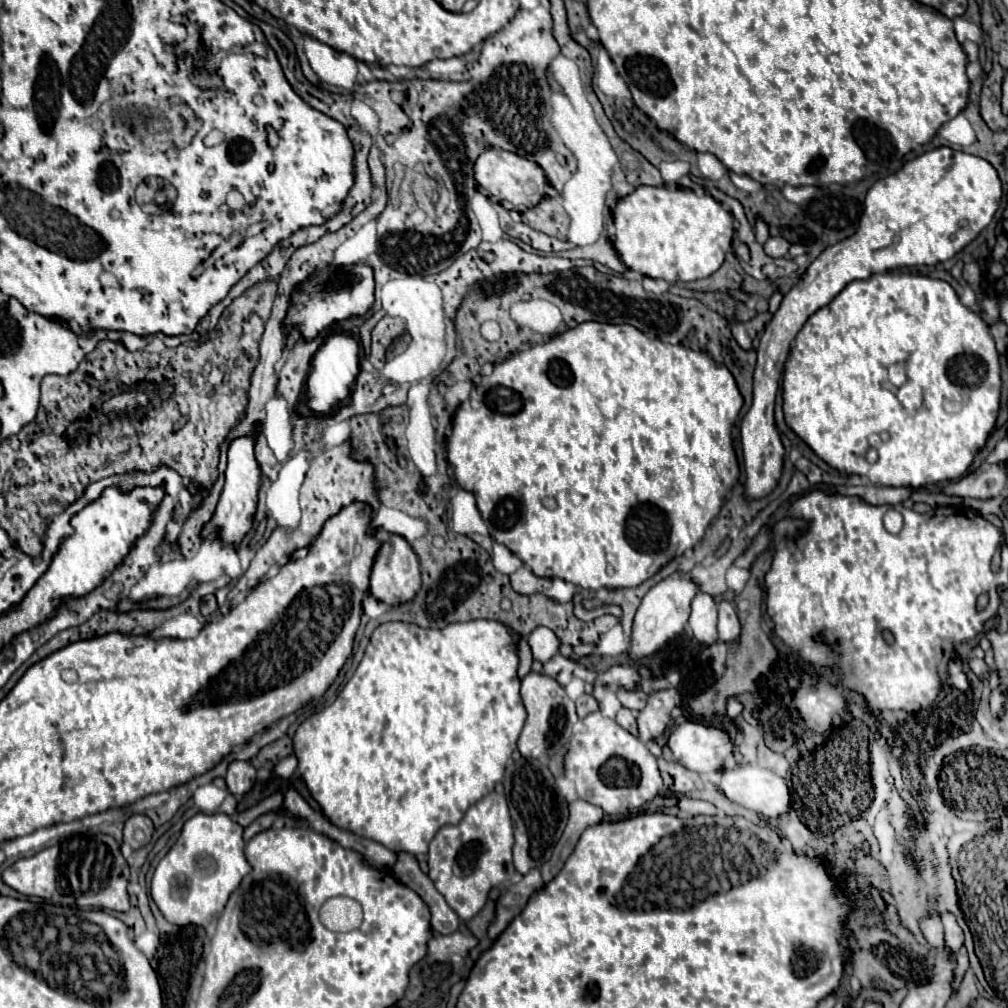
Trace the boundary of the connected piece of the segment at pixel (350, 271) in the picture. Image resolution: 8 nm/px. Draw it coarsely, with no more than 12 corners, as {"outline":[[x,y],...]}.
{"outline":[[327,264],[291,292],[283,330],[311,342],[375,302],[371,266]]}

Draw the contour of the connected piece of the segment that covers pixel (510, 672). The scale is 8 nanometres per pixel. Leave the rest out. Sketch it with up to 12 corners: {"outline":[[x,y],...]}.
{"outline":[[497,620],[377,626],[293,736],[327,820],[425,856],[527,720]]}

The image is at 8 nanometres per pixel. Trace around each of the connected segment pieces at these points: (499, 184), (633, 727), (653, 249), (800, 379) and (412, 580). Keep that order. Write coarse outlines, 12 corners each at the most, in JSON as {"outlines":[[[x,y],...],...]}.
{"outlines":[[[483,152],[475,180],[495,198],[533,208],[547,186],[539,164]],[[631,710],[617,712],[617,724],[639,736],[637,720]],[[639,186],[613,210],[615,250],[649,278],[695,282],[731,248],[708,193]],[[853,280],[795,338],[787,426],[877,486],[961,478],[999,412],[987,322]],[[391,534],[371,572],[371,596],[401,606],[419,592],[419,562]]]}

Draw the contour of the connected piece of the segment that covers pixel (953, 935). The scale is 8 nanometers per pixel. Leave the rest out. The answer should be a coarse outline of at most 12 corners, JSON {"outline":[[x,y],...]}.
{"outline":[[943,914],[945,944],[951,960],[963,946],[963,932],[951,914]]}

